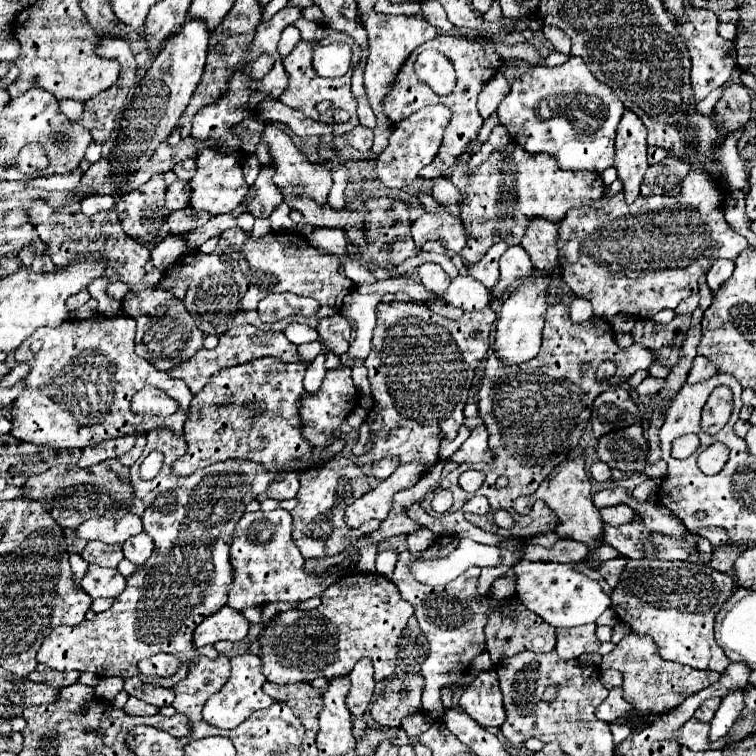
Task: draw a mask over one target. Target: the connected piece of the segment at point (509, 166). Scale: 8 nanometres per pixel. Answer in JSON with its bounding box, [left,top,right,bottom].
[450,142,604,264]

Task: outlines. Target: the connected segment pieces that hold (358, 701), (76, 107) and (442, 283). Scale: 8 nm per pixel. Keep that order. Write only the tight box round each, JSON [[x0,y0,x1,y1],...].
[[346,658,374,722],[58,100,82,120],[418,262,450,294]]

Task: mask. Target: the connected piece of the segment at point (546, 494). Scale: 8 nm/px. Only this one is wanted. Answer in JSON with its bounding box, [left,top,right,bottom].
[536,456,602,544]

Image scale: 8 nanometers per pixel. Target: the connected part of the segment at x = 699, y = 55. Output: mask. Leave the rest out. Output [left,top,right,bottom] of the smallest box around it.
[676,8,736,102]

